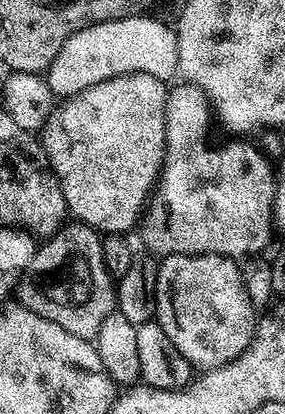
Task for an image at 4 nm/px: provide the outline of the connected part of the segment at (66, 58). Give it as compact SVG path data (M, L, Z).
M132 16L115 22L93 24L90 28L79 30L67 38L59 58L51 62L47 79L54 97L68 98L77 96L99 82L111 78L131 76L136 72L149 74L159 80L172 81L178 75L177 33L172 27L161 32L161 57L149 60L149 16Z

